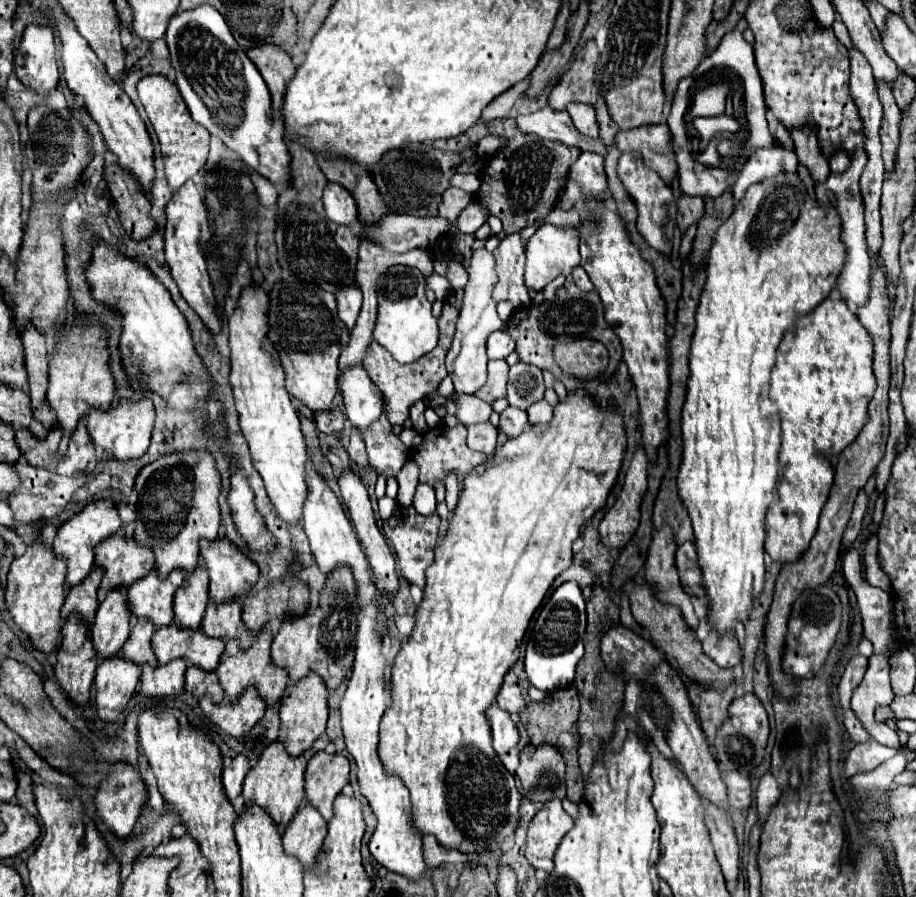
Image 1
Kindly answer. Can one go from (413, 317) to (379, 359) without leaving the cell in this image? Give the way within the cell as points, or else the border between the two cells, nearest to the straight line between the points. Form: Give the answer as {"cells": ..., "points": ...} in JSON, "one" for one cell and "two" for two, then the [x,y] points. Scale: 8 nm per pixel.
{"cells":"two","points":[[374,339],[397,362],[410,364],[419,360],[419,358],[425,357],[425,354],[434,350],[435,346],[437,346],[440,336],[438,320]]}

